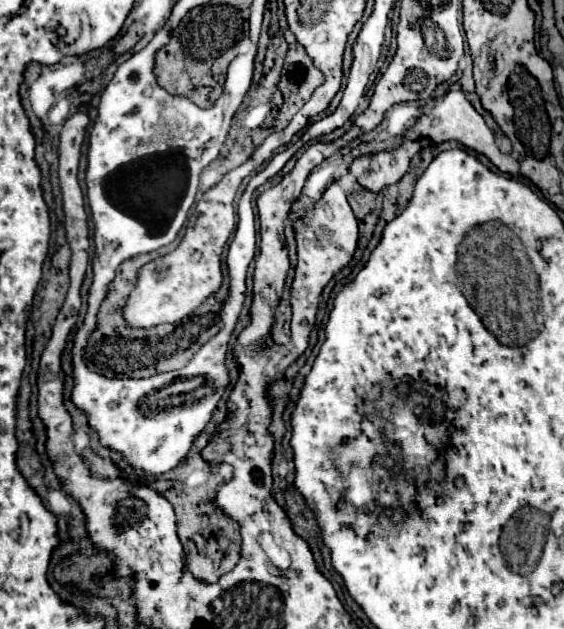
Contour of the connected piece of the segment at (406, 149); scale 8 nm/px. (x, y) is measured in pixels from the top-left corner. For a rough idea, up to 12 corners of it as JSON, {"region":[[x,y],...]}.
{"region":[[428,114],[396,150],[360,156],[348,170],[380,192],[406,174],[410,158],[428,146]]}

